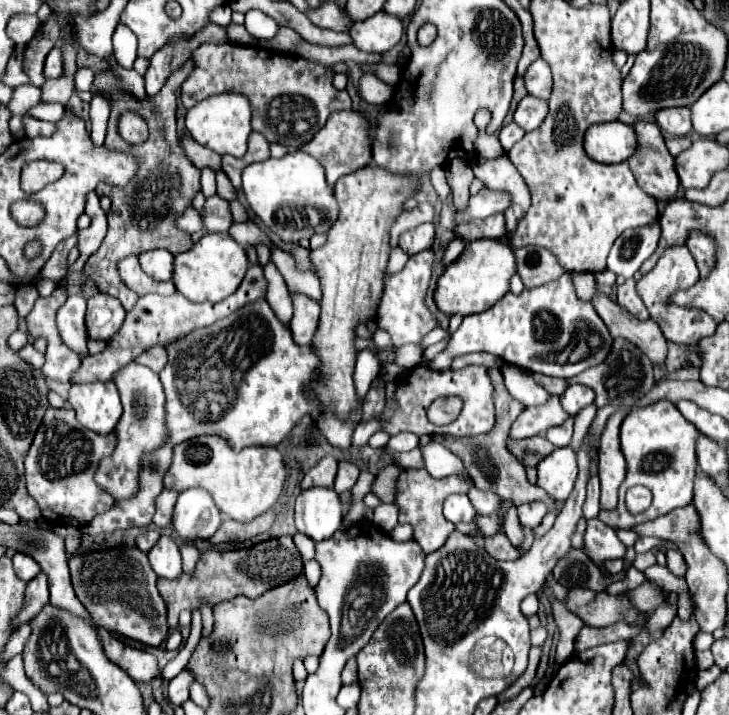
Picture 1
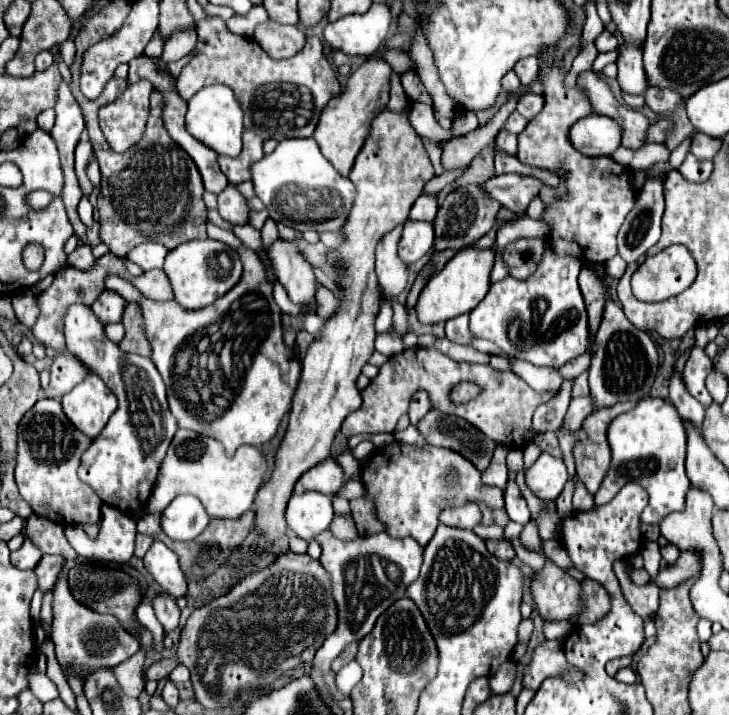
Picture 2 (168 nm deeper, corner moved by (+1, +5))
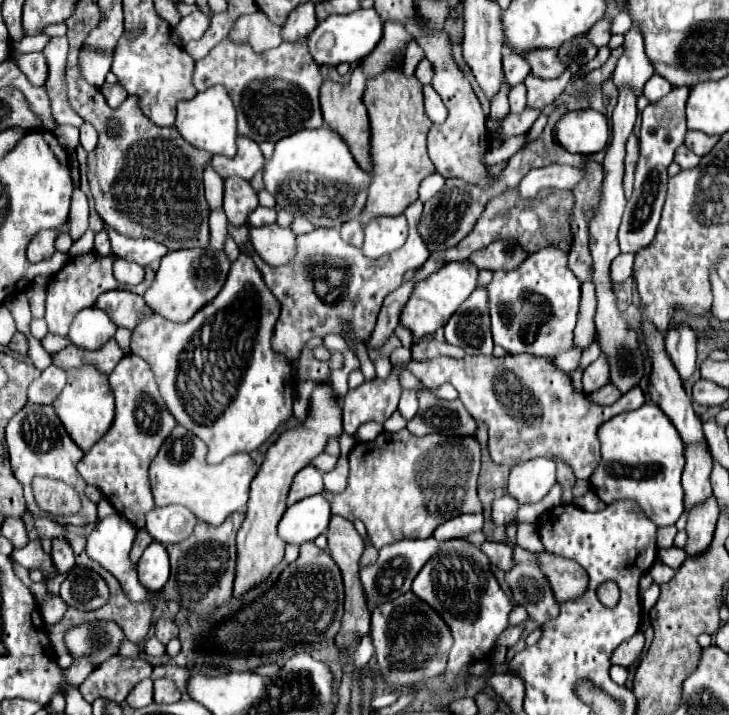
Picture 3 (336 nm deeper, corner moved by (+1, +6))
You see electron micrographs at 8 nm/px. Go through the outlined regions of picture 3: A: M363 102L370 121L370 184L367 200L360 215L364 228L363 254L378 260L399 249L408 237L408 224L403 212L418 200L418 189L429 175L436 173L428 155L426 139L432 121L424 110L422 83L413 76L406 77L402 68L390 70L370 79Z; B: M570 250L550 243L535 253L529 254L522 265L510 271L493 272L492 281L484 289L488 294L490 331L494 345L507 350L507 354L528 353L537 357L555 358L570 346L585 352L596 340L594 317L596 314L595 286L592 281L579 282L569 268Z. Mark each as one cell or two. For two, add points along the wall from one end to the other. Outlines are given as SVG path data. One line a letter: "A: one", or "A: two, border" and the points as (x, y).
A: two, border (402, 215), (376, 216), (364, 228)
B: two, border (581, 282), (579, 308), (573, 329), (574, 345)

